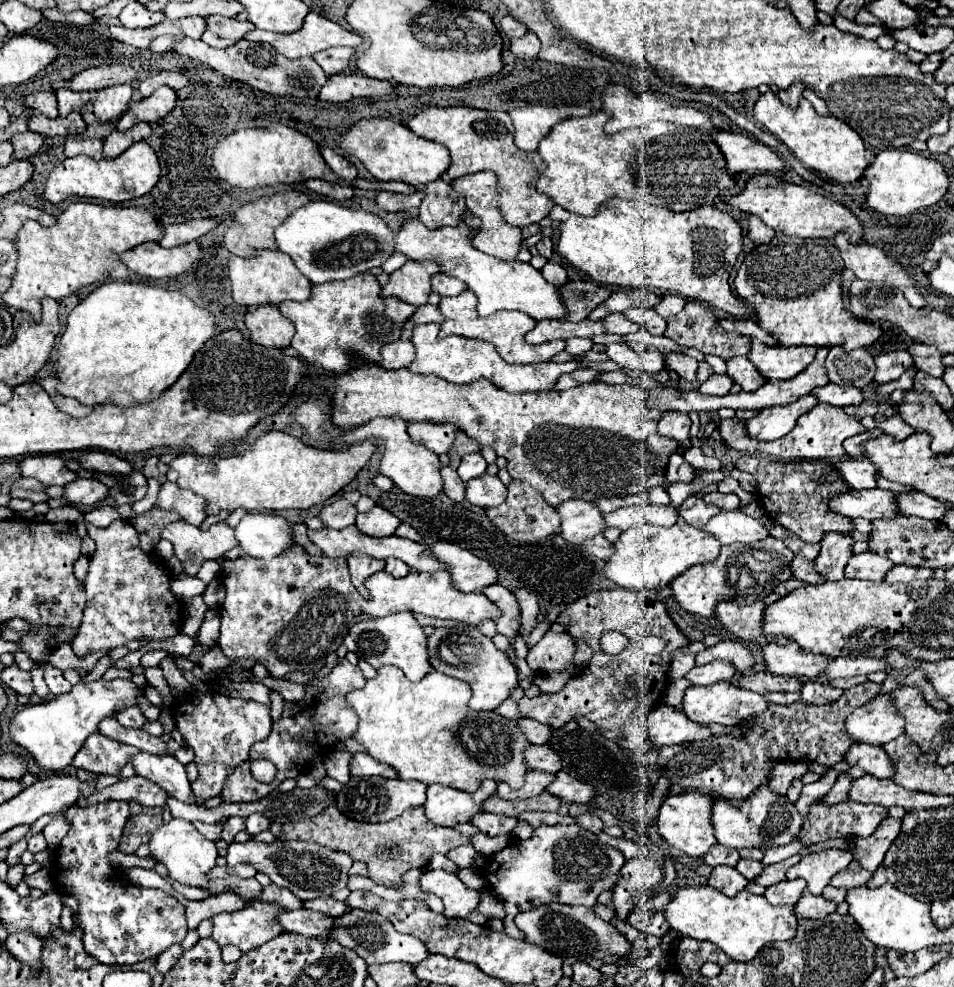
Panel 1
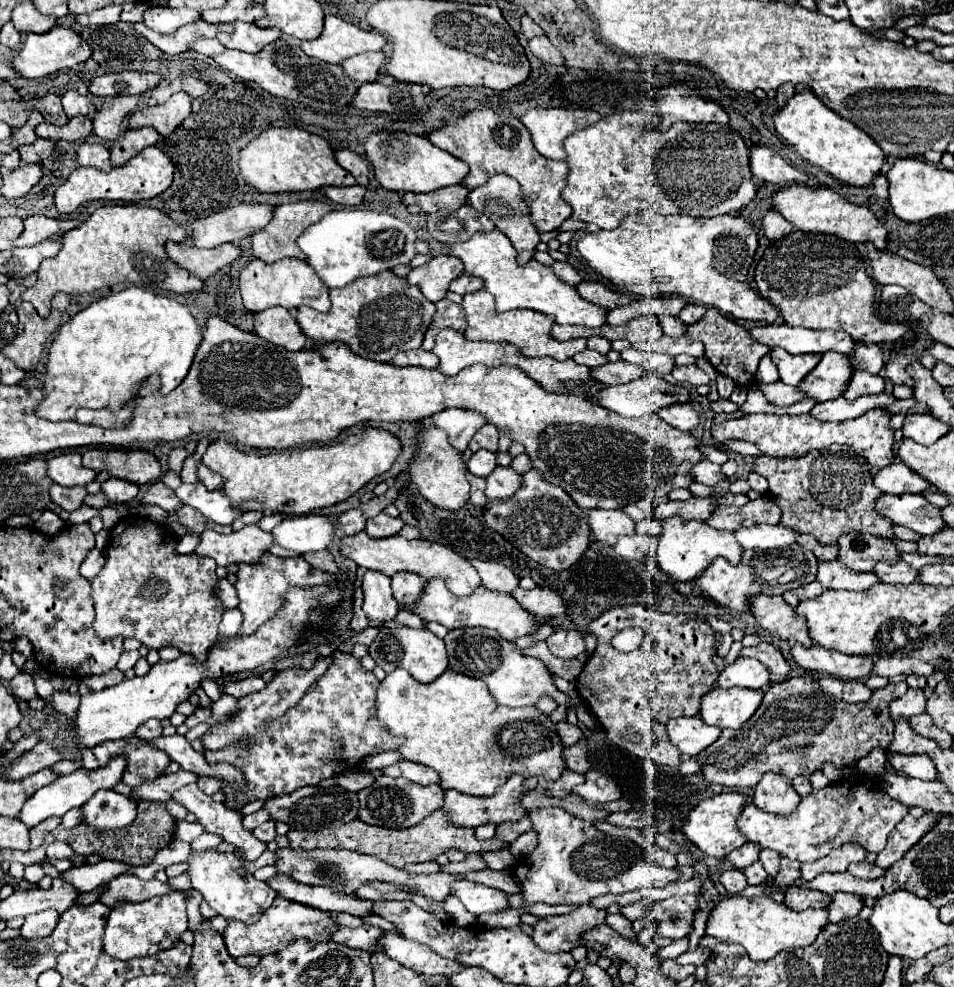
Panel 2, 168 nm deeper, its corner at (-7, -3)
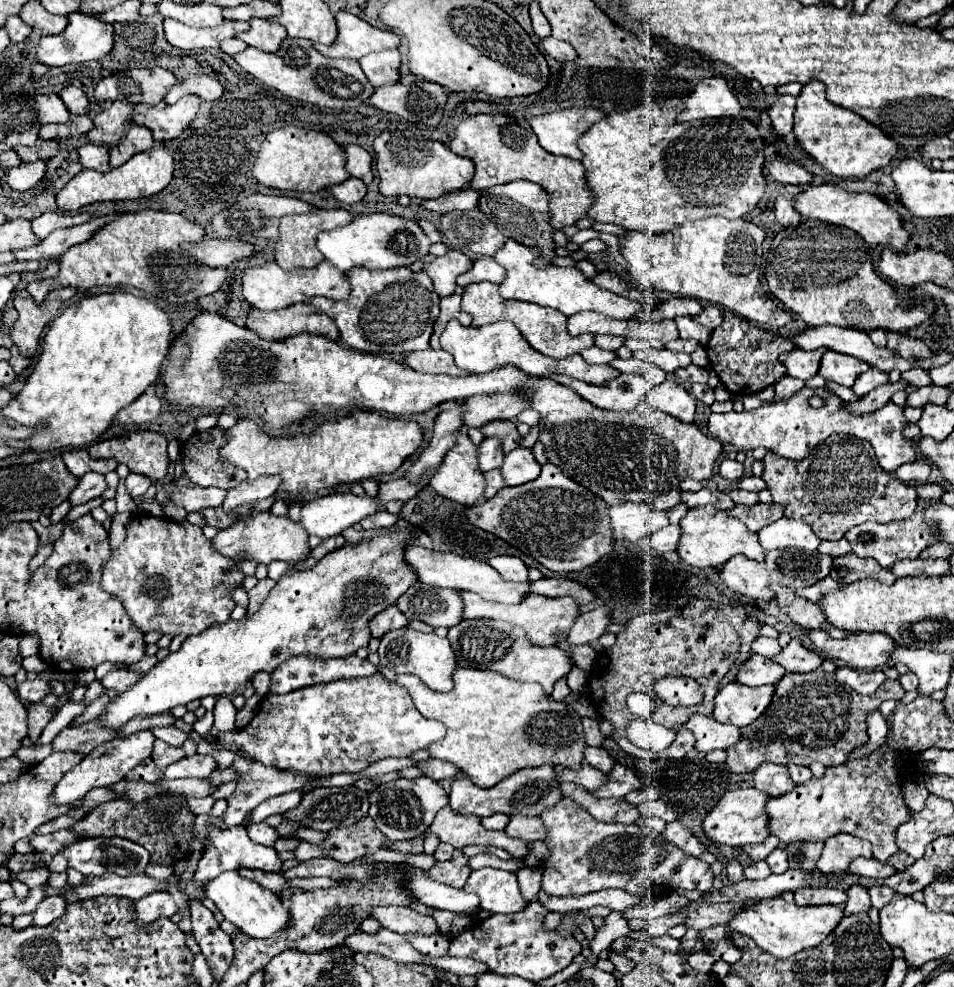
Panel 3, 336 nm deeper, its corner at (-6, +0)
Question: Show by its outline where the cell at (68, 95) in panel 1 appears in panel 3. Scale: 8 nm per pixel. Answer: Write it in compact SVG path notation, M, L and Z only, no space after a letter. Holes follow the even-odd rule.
M66 86L62 92L60 92L60 98L64 100L64 104L66 104L66 108L70 110L70 114L72 116L78 116L78 114L86 114L88 112L88 98L86 98L86 94L80 90L80 88L76 88L76 86Z

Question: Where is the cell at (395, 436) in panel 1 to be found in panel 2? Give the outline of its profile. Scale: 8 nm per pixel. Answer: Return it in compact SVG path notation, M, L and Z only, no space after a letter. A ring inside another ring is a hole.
M423 429L419 433L417 443L417 459L409 465L411 481L417 485L419 493L433 505L441 509L461 509L469 501L469 481L467 481L467 465L463 461L463 453L451 447L447 433L441 429Z

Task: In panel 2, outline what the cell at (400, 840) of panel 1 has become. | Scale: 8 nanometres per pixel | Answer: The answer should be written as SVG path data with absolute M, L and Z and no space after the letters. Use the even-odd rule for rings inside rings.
M439 809L431 813L423 823L411 827L411 829L383 829L365 825L363 821L355 819L339 829L321 829L321 831L289 831L291 849L311 851L311 849L347 849L357 853L375 855L387 863L391 863L397 869L403 869L409 863L421 863L421 861L435 861L437 855L445 853L447 849L459 849L463 853L485 853L485 851L499 851L505 847L505 843L497 837L489 841L479 841L475 837L475 829L471 827L455 827L447 819L447 811Z

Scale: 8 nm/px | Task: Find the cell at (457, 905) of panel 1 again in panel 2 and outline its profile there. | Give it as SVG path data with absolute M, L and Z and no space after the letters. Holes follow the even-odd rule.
M457 879L457 883L453 883L453 887L451 887L451 893L455 893L463 901L465 909L473 915L509 909L507 893L481 885L481 883L475 883L475 881Z

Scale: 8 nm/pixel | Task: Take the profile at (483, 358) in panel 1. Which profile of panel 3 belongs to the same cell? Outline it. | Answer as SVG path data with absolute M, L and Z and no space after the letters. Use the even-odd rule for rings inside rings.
M450 320L440 336L440 346L442 350L450 352L456 360L456 366L462 368L464 372L488 372L494 370L496 366L504 366L504 364L512 364L516 368L520 368L522 372L530 374L530 376L546 376L546 374L564 374L588 384L606 384L608 380L616 378L618 372L610 366L598 366L598 364L588 364L580 354L568 356L564 360L554 360L554 358L546 358L540 352L536 352L518 332L518 328L514 328L514 324L510 322L494 322L488 326L460 326L456 320Z

